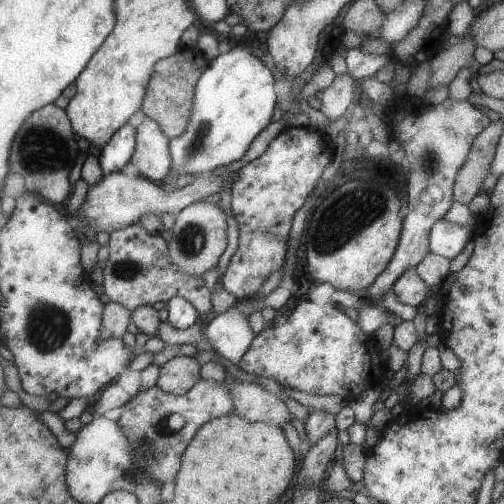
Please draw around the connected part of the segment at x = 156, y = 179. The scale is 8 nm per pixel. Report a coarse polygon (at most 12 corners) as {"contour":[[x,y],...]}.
{"contour":[[151,118],[136,127],[131,164],[158,185],[172,164],[169,138]]}

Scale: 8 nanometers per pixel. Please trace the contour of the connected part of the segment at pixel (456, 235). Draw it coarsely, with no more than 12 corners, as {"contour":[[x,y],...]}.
{"contour":[[439,218],[428,234],[429,250],[455,258],[472,238],[470,227]]}

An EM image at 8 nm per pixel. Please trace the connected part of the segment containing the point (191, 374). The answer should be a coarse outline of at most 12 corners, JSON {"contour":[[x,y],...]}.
{"contour":[[175,356],[158,366],[156,386],[185,394],[200,381],[192,357]]}

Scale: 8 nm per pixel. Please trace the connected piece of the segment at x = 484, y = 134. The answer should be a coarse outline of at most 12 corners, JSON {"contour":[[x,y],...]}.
{"contour":[[503,125],[484,128],[453,182],[453,202],[482,189]]}

